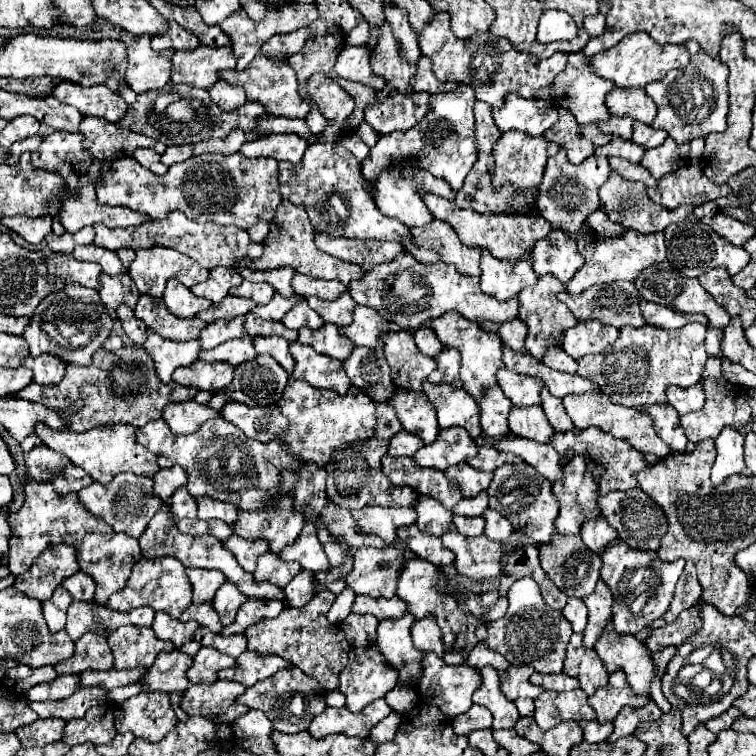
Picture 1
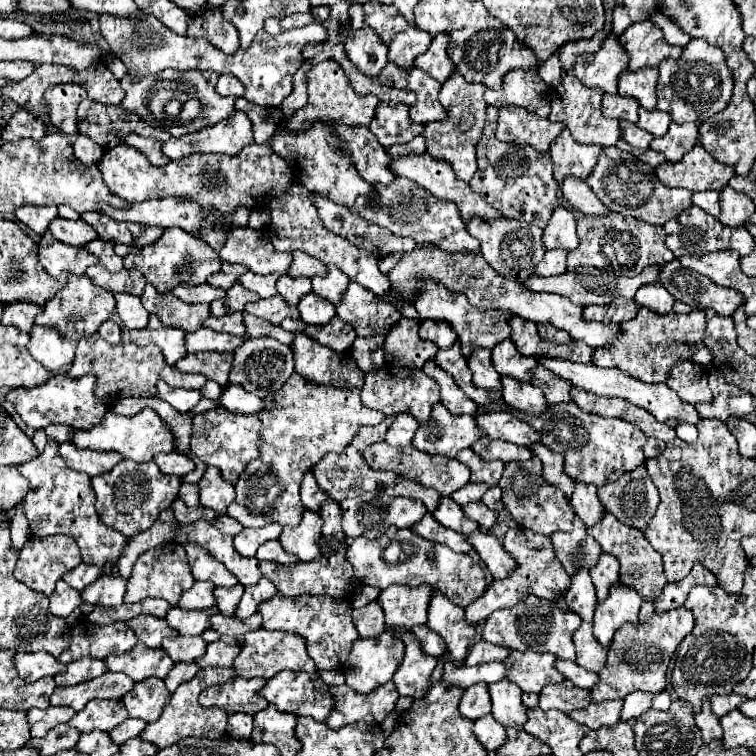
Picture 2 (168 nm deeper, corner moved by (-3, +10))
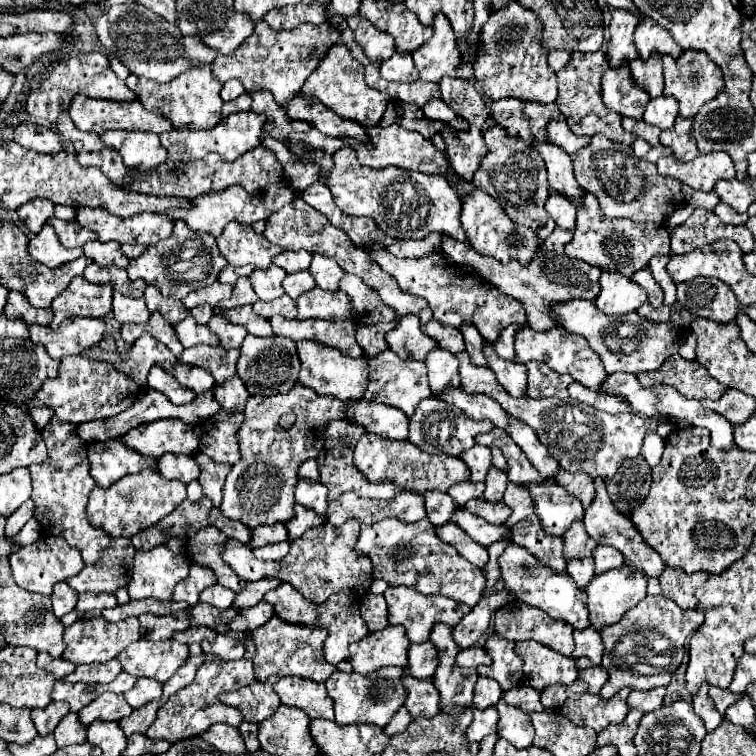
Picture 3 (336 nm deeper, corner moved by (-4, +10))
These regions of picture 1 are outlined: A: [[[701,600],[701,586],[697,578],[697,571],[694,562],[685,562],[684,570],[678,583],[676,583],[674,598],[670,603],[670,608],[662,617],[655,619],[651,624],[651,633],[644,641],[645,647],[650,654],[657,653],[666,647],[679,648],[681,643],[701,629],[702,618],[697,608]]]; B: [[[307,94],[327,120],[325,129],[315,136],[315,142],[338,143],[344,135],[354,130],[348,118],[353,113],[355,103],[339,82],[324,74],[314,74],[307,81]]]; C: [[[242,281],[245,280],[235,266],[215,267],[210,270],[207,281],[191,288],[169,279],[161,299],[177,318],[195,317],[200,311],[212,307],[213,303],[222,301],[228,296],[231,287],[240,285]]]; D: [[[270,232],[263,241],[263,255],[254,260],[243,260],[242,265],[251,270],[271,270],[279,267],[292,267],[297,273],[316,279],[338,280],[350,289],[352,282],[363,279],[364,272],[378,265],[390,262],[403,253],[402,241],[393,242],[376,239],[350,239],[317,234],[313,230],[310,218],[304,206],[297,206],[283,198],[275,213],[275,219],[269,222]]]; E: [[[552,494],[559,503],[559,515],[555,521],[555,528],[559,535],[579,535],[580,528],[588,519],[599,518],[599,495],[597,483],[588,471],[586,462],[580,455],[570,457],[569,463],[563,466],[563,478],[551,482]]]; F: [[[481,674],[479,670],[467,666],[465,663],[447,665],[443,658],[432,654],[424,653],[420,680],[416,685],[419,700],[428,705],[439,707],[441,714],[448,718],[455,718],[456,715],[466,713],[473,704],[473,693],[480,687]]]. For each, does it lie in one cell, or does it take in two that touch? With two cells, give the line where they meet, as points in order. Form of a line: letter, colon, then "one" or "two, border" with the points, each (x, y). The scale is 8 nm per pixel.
A: two, border (696, 606), (686, 608), (673, 621), (652, 628)
B: one
C: two, border (189, 290), (197, 296), (205, 297), (213, 302)
D: two, border (316, 233), (314, 244), (319, 250), (337, 258), (353, 262), (364, 271)
E: one
F: one

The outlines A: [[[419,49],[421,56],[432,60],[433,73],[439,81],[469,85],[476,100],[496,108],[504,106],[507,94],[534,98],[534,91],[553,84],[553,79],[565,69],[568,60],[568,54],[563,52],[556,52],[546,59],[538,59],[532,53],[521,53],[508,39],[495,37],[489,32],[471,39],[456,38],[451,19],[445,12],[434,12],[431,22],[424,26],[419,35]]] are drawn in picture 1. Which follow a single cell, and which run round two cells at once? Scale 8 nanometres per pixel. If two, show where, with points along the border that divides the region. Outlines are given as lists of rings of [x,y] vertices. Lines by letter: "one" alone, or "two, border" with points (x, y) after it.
A: one

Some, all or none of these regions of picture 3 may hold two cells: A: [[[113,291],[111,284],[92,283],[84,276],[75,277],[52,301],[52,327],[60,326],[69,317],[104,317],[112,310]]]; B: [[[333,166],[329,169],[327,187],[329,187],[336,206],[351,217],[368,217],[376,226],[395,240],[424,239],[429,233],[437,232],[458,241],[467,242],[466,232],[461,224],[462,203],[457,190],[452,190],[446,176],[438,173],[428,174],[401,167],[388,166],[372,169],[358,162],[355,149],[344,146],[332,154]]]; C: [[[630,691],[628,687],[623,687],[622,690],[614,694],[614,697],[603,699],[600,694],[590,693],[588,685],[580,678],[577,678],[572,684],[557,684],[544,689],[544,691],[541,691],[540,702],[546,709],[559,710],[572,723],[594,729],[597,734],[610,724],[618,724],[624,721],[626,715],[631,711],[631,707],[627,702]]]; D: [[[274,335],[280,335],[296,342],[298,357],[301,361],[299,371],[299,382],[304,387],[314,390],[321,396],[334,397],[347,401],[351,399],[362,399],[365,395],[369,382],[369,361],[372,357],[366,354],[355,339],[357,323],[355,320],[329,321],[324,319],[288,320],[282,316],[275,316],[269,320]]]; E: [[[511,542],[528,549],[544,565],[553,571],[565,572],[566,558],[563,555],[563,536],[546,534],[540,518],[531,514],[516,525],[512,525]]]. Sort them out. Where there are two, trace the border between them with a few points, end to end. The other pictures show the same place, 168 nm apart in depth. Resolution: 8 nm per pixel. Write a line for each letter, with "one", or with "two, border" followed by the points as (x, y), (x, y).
A: one
B: one
C: two, border (588, 692), (573, 693), (559, 709)
D: two, border (296, 342), (304, 339), (317, 341), (337, 348), (348, 357), (359, 358), (368, 362)
E: one

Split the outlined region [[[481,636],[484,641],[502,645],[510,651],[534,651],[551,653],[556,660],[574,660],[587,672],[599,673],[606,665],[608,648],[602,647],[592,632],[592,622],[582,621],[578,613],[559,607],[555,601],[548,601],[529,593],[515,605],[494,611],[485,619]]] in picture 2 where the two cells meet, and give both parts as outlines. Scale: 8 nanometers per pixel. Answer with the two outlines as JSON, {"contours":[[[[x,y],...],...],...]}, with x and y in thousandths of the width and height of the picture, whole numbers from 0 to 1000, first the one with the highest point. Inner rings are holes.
{"contours":[[[[700,784],[677,803],[649,811],[642,819],[635,839],[640,848],[671,856],[673,862],[729,864],[735,873],[761,873],[762,860],[757,841],[767,824],[770,820],[765,811],[739,803],[734,795],[725,795]]],[[[770,821],[757,841],[761,878],[776,889],[792,890],[802,880],[804,857],[796,856],[783,836],[783,823]]]]}

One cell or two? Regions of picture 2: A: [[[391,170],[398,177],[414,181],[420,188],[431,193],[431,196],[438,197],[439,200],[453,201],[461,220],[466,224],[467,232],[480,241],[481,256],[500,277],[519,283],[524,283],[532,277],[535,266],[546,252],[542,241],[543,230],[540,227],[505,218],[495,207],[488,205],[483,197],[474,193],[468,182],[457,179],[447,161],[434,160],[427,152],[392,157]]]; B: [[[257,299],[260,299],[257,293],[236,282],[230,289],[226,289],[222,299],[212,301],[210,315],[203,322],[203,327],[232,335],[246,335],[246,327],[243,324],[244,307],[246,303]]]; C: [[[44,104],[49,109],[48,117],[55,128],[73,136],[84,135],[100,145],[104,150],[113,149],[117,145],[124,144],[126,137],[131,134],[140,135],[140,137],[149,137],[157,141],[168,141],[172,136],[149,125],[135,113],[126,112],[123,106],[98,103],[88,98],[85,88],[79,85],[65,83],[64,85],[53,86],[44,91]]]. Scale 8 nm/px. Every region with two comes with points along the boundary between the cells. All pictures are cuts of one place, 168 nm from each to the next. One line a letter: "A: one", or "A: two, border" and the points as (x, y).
A: two, border (505, 218), (492, 220), (474, 218), (466, 224)
B: two, border (243, 312), (239, 310), (222, 316), (210, 315)
C: two, border (88, 98), (85, 98), (78, 105), (75, 112), (78, 133)

